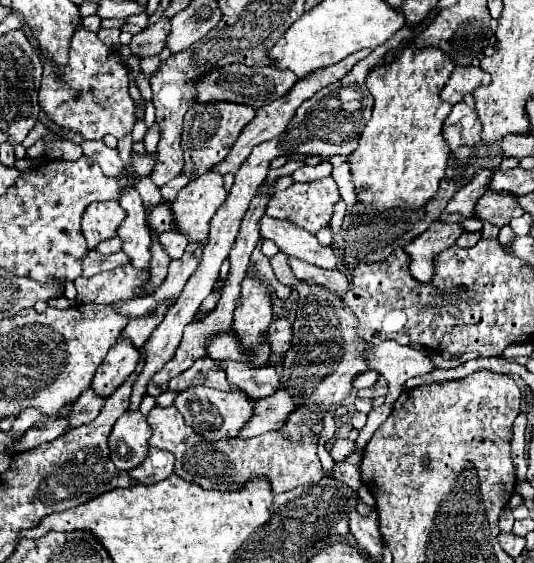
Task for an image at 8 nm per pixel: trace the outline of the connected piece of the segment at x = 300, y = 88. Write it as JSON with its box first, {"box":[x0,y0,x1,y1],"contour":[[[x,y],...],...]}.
{"box":[213,50,371,174],"contour":[[[359,50],[359,52],[351,54],[351,56],[347,56],[343,62],[339,62],[339,64],[335,64],[335,66],[327,66],[327,70],[317,70],[315,74],[309,74],[307,78],[297,80],[297,84],[295,84],[295,86],[289,90],[289,94],[285,94],[283,98],[279,98],[279,100],[275,100],[275,102],[271,102],[271,104],[259,108],[257,114],[255,114],[255,118],[253,118],[253,122],[249,122],[249,126],[241,132],[241,136],[237,138],[237,142],[235,142],[235,146],[231,148],[231,152],[227,154],[227,158],[225,158],[221,164],[217,164],[217,166],[213,168],[213,172],[219,172],[219,174],[231,172],[231,174],[235,174],[235,172],[241,168],[241,164],[249,158],[249,154],[251,154],[251,150],[255,148],[255,144],[261,144],[261,142],[267,142],[267,140],[271,140],[271,138],[277,138],[277,136],[287,128],[287,124],[289,124],[291,118],[295,116],[295,110],[297,110],[305,100],[309,100],[315,92],[319,92],[321,88],[333,84],[335,80],[341,80],[359,60],[363,60],[363,58],[369,56],[369,54],[371,54],[371,50]]]}

